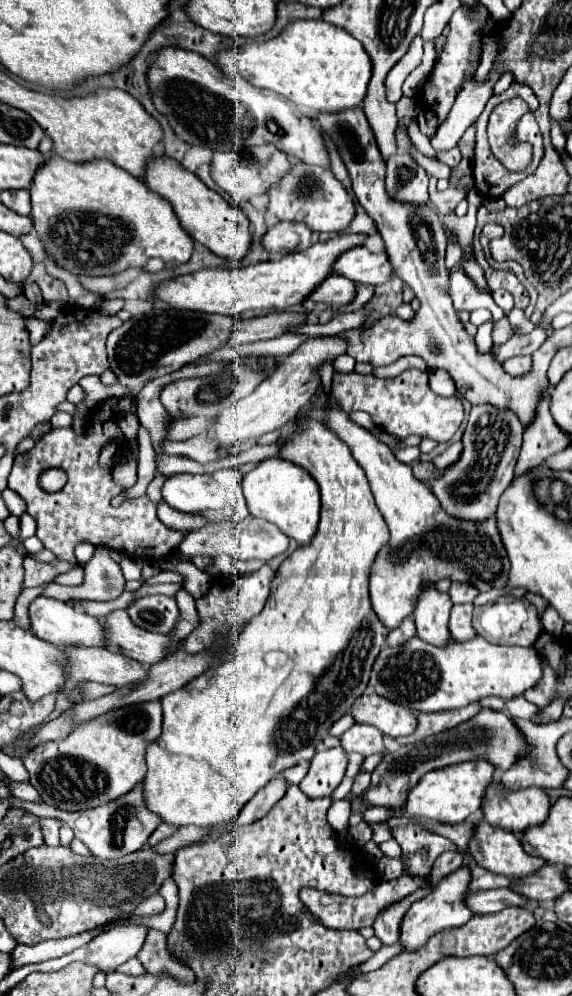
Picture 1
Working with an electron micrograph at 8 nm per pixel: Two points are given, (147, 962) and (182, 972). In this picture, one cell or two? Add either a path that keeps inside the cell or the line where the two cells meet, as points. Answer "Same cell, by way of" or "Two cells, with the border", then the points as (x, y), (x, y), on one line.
Same cell, by way of (164, 961)

